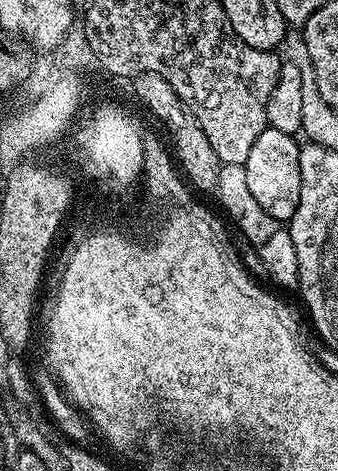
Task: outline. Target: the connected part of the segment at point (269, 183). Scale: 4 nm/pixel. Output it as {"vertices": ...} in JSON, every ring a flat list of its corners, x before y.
{"vertices":[[270,127,263,129,261,135,257,135,257,143,253,143,253,148,249,150,249,159,243,165,245,180,249,183,249,192,253,194,253,199,257,199,257,203,261,203,261,207,280,223,290,222,301,199,301,145,295,140,292,134,285,131]]}

